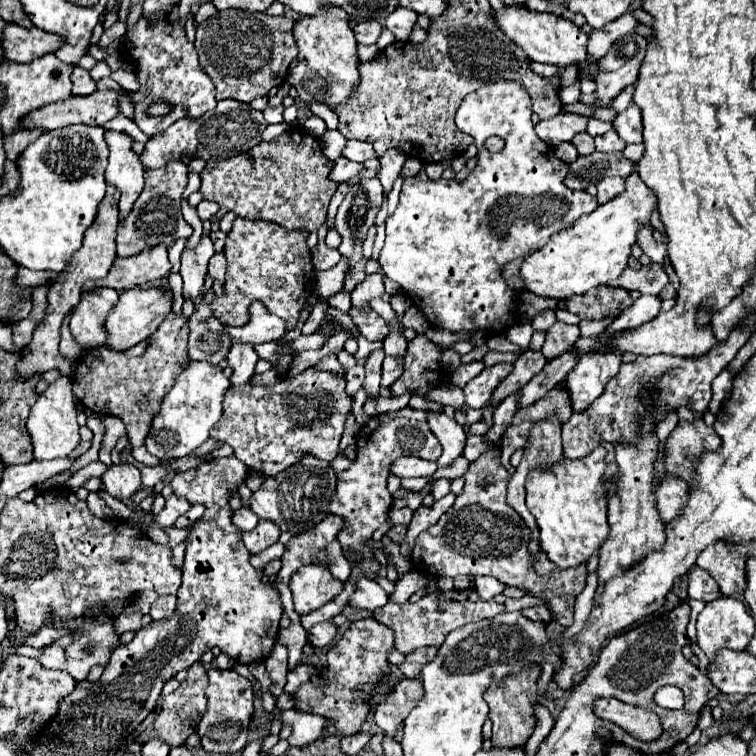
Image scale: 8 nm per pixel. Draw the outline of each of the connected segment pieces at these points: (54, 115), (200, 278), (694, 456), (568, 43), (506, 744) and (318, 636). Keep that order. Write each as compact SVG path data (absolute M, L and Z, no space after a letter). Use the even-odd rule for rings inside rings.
M106 89L96 91L86 97L70 97L66 101L56 101L54 105L44 105L42 109L30 113L26 117L24 127L44 127L44 129L60 129L74 123L86 125L104 125L120 113L118 107L118 91Z
M202 235L202 239L200 239L200 243L198 243L196 249L182 253L180 275L184 279L184 291L182 291L184 299L196 301L202 295L208 259L214 254L215 250L208 235Z
M702 419L678 425L666 441L668 473L674 477L686 477L686 473L694 475L694 462L702 455L702 451L714 451L718 447L718 433L714 433L712 427L706 427Z
M508 7L504 13L496 13L496 23L516 45L526 51L532 61L550 63L562 69L574 65L582 79L594 79L594 73L598 73L598 61L588 59L588 33L564 17L554 13L534 13L526 7Z
M532 665L528 671L510 675L502 683L492 683L490 689L486 691L484 699L490 705L490 719L494 725L494 735L492 735L492 745L496 749L516 749L524 747L526 741L530 739L532 731L536 729L536 705L538 701L538 679L540 679L540 667Z
M324 621L324 623L314 625L308 633L310 633L308 635L310 643L318 649L318 647L326 647L326 645L330 645L334 641L334 637L338 633L338 627L332 621Z

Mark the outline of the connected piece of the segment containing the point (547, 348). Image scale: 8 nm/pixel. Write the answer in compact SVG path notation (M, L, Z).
M554 323L548 329L546 335L546 343L542 347L542 353L546 359L554 359L562 353L566 353L566 349L570 349L570 345L574 345L574 341L580 337L580 329L578 325L566 325L566 323Z

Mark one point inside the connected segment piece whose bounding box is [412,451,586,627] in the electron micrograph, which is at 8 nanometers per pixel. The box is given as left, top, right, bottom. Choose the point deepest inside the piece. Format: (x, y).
(480, 534)

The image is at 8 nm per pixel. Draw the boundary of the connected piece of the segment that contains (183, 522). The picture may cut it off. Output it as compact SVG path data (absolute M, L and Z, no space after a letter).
M196 503L184 517L180 517L178 519L178 525L176 527L186 527L186 525L190 525L190 523L194 523L196 519L200 519L202 515L204 515L204 511L206 511L206 505L200 505L200 503Z

